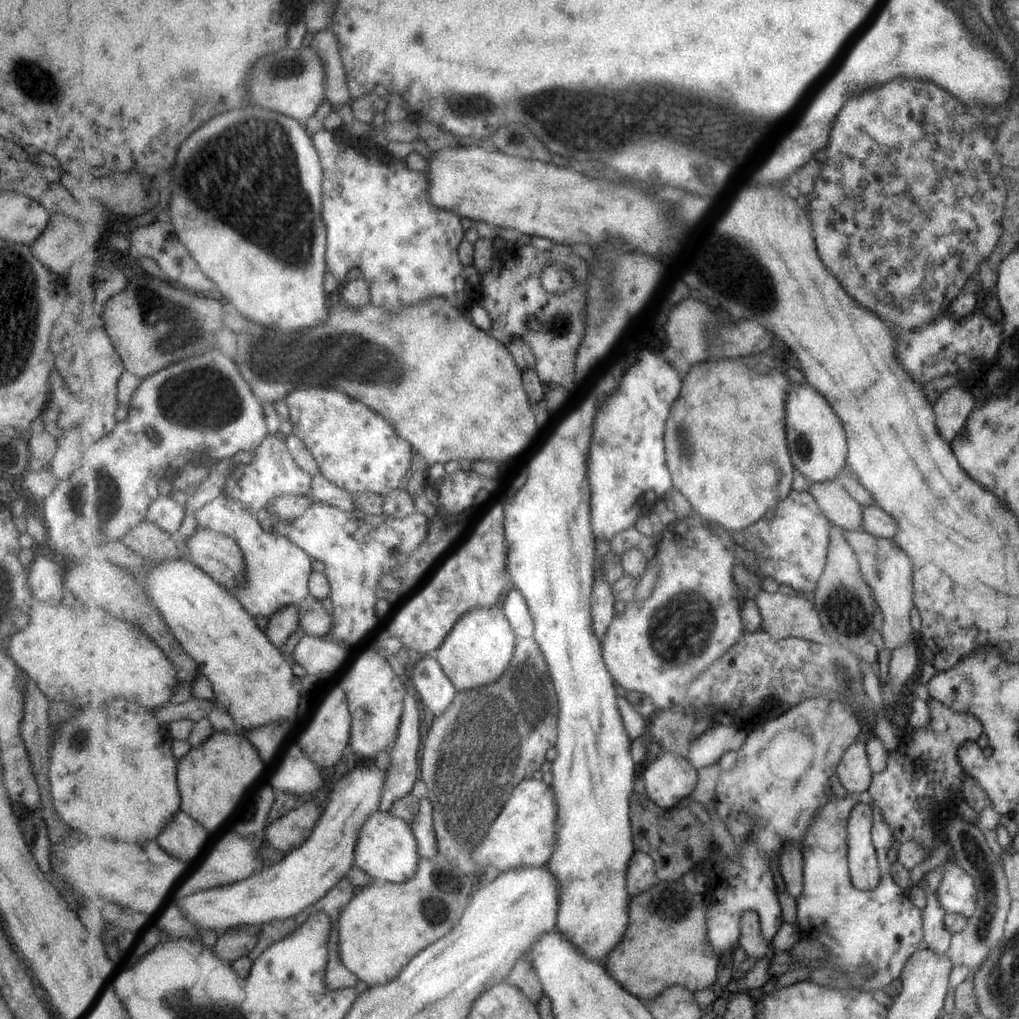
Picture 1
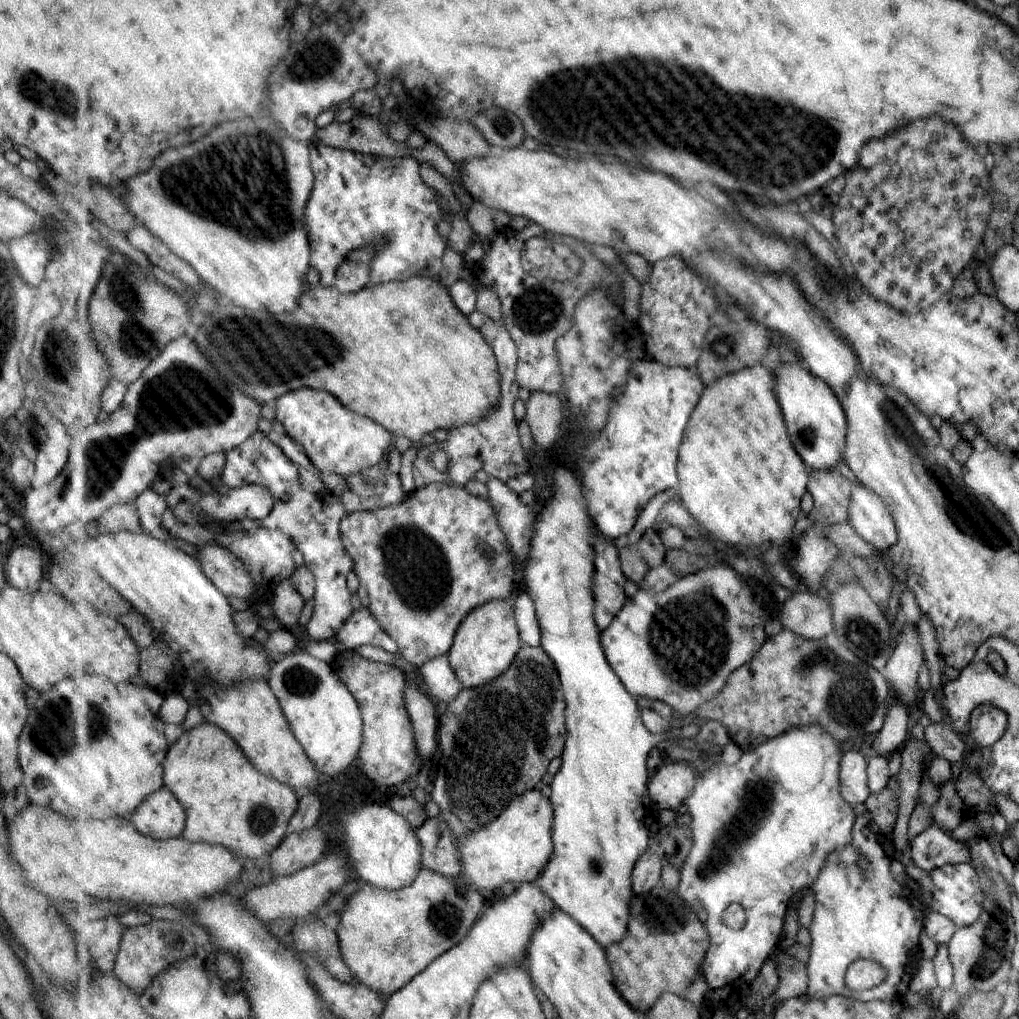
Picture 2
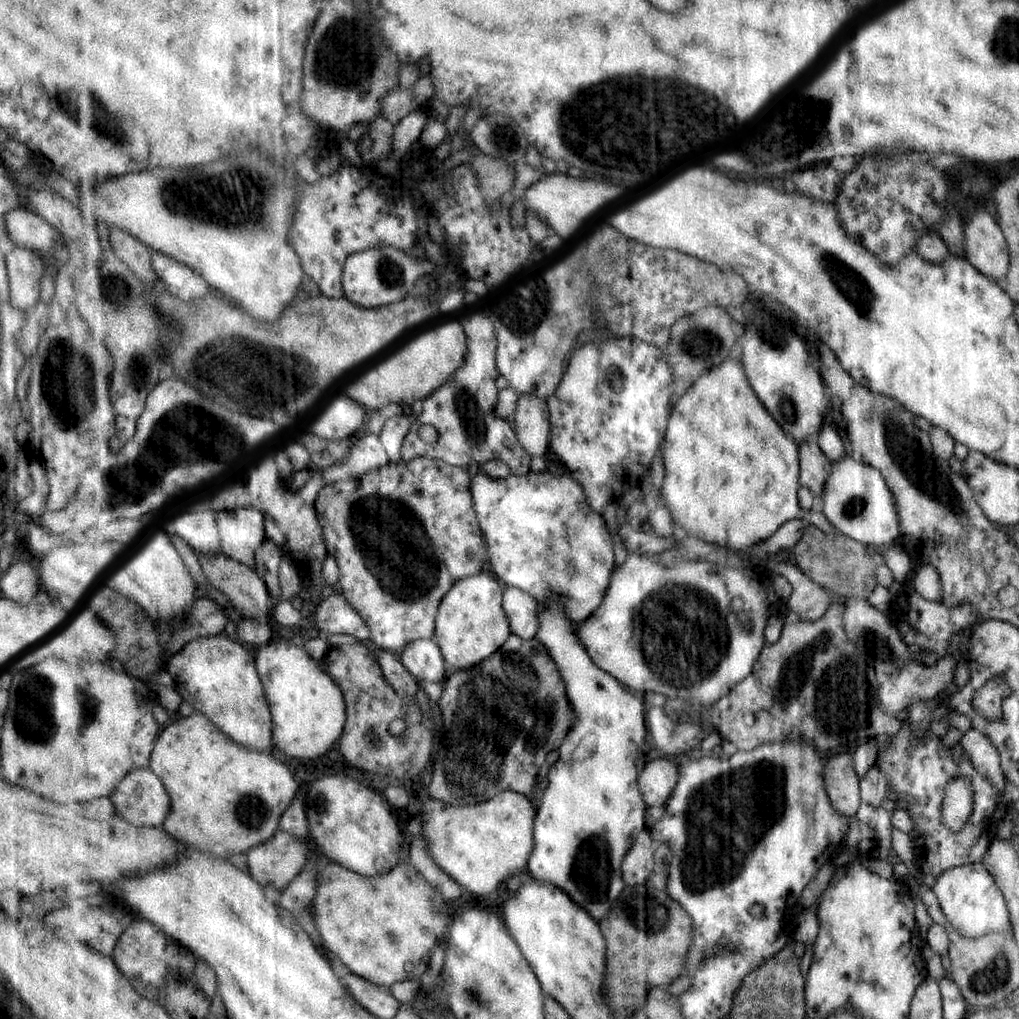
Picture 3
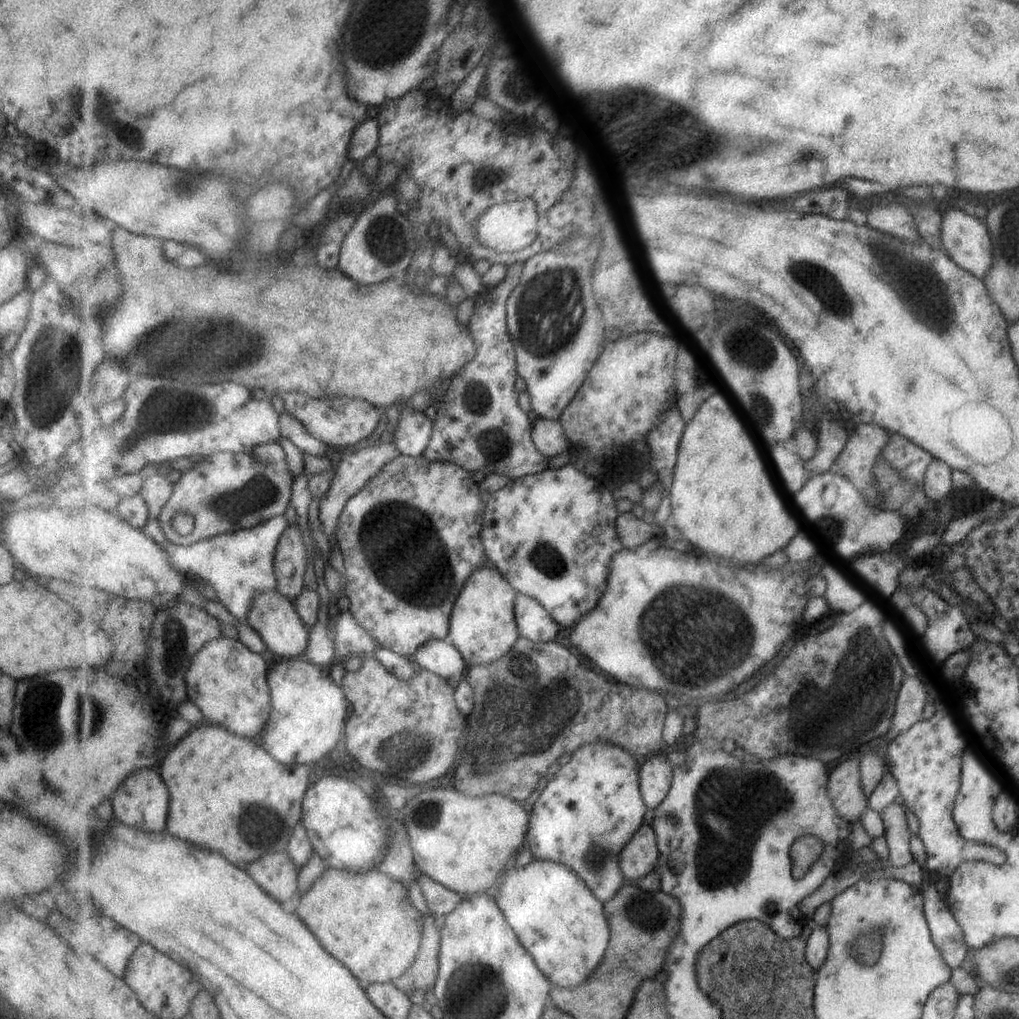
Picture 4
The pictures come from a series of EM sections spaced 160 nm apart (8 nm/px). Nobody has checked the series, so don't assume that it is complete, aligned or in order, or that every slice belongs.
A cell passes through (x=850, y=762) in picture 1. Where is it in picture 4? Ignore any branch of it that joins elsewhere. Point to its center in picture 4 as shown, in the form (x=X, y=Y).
(x=847, y=787)

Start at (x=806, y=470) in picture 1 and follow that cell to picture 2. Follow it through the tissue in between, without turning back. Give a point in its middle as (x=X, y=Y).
(x=815, y=414)

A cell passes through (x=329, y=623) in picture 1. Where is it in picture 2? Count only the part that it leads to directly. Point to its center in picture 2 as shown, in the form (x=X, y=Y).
(x=289, y=605)

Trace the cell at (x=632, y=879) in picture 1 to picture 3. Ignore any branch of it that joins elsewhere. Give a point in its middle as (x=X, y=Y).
(x=638, y=868)

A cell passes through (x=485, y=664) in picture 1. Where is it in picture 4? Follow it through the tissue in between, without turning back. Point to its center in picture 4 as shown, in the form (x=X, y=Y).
(x=484, y=626)

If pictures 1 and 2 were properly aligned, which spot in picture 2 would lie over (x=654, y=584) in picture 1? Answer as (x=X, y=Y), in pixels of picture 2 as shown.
(x=663, y=591)

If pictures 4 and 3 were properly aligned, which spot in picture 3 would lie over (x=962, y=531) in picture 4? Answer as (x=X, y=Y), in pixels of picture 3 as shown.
(x=973, y=514)

